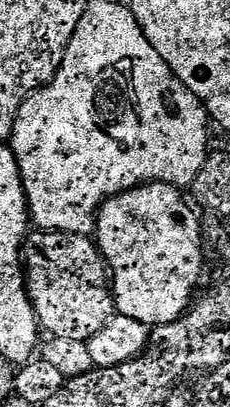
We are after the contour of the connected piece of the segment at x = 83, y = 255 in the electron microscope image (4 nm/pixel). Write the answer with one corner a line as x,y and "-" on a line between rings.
34,232
25,239
24,285
39,327
47,335
86,342
103,327
112,314
107,272
97,245
89,237

